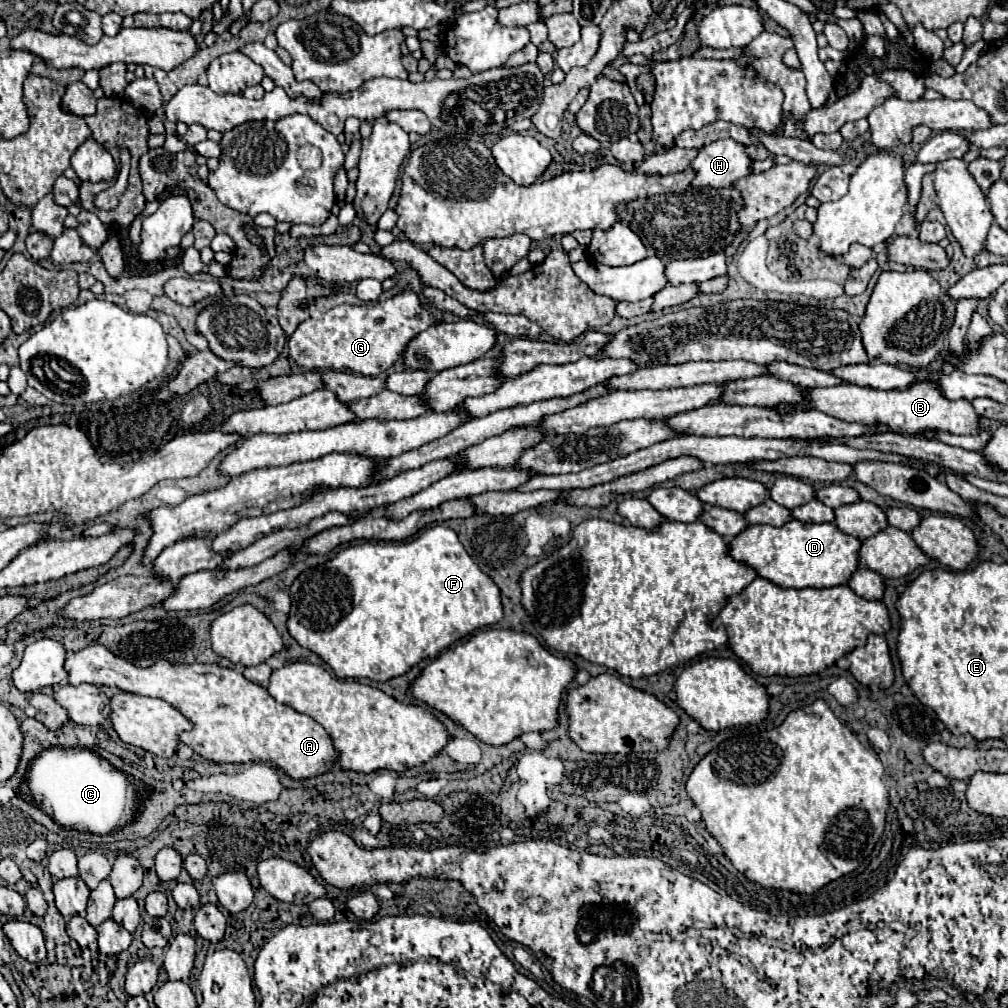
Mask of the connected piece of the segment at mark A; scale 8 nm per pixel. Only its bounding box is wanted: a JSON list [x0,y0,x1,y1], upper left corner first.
[65,644,339,780]

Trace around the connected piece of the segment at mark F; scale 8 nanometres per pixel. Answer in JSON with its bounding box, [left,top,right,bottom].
[289,526,503,682]

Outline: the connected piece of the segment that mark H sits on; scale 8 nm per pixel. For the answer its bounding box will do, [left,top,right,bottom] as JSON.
[691,140,751,188]

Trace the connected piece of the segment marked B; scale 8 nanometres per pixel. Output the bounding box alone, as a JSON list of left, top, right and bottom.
[773,380,981,436]

